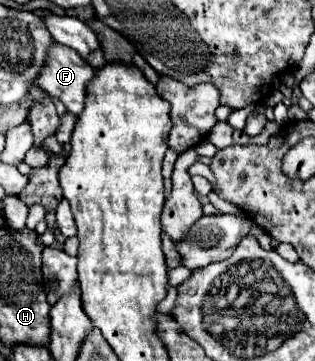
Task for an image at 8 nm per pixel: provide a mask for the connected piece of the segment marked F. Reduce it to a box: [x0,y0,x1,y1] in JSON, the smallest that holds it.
[36,44,96,116]

